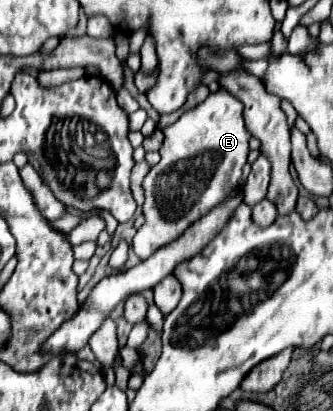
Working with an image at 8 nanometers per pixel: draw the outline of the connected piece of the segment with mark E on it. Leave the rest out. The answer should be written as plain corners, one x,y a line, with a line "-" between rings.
225,89
211,93
203,103
183,113
179,121
163,129
163,135
161,161
151,167
143,181
145,223
133,239
133,251
141,261
163,245
173,243
191,223
221,203
239,185
241,169
249,155
251,133
243,121
243,105

